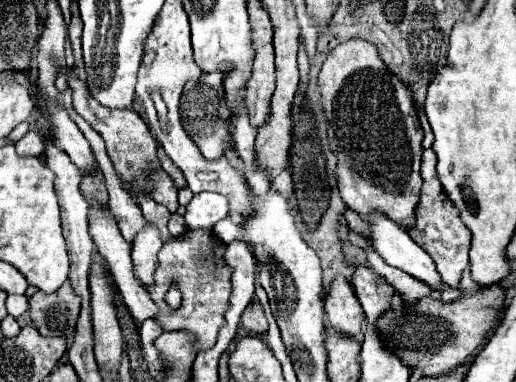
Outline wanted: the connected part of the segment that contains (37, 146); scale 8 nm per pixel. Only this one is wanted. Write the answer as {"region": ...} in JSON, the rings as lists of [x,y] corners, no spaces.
{"region":[[[30,130],[22,140],[16,142],[16,152],[20,156],[42,156],[44,142],[36,130]]]}

